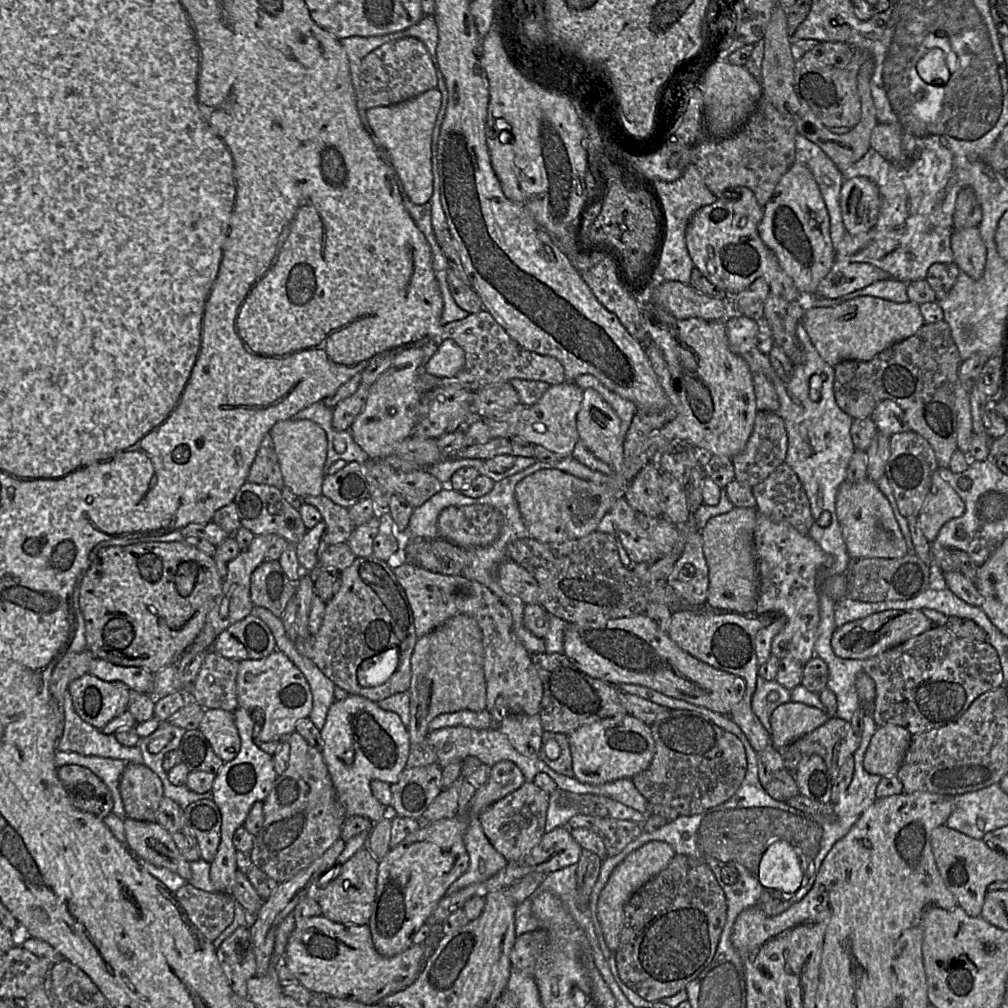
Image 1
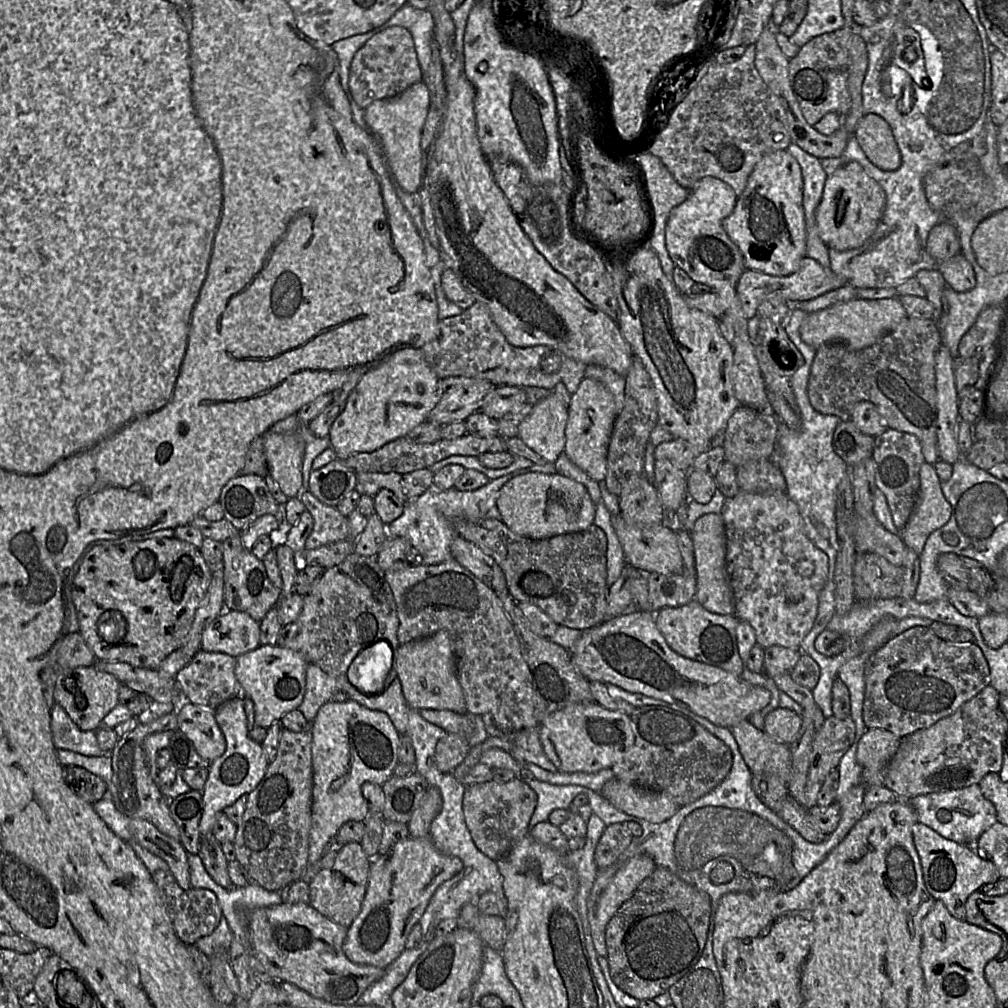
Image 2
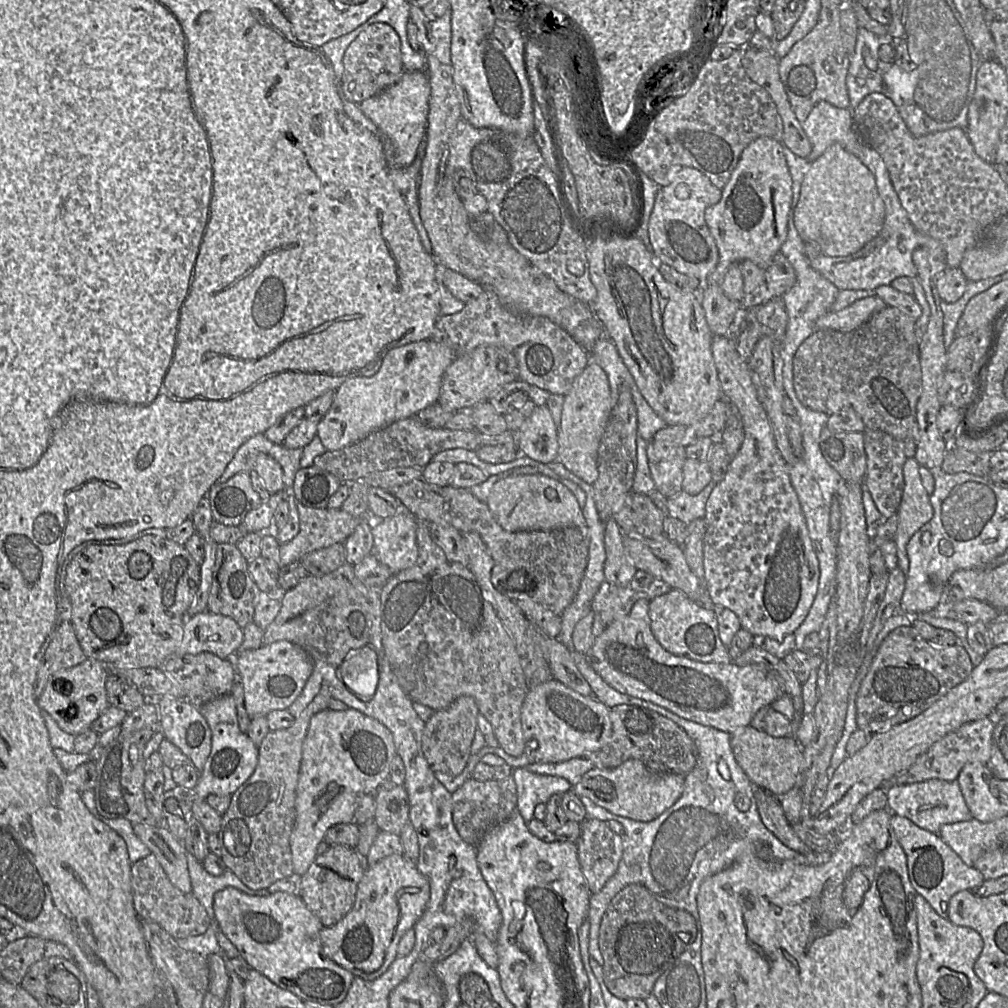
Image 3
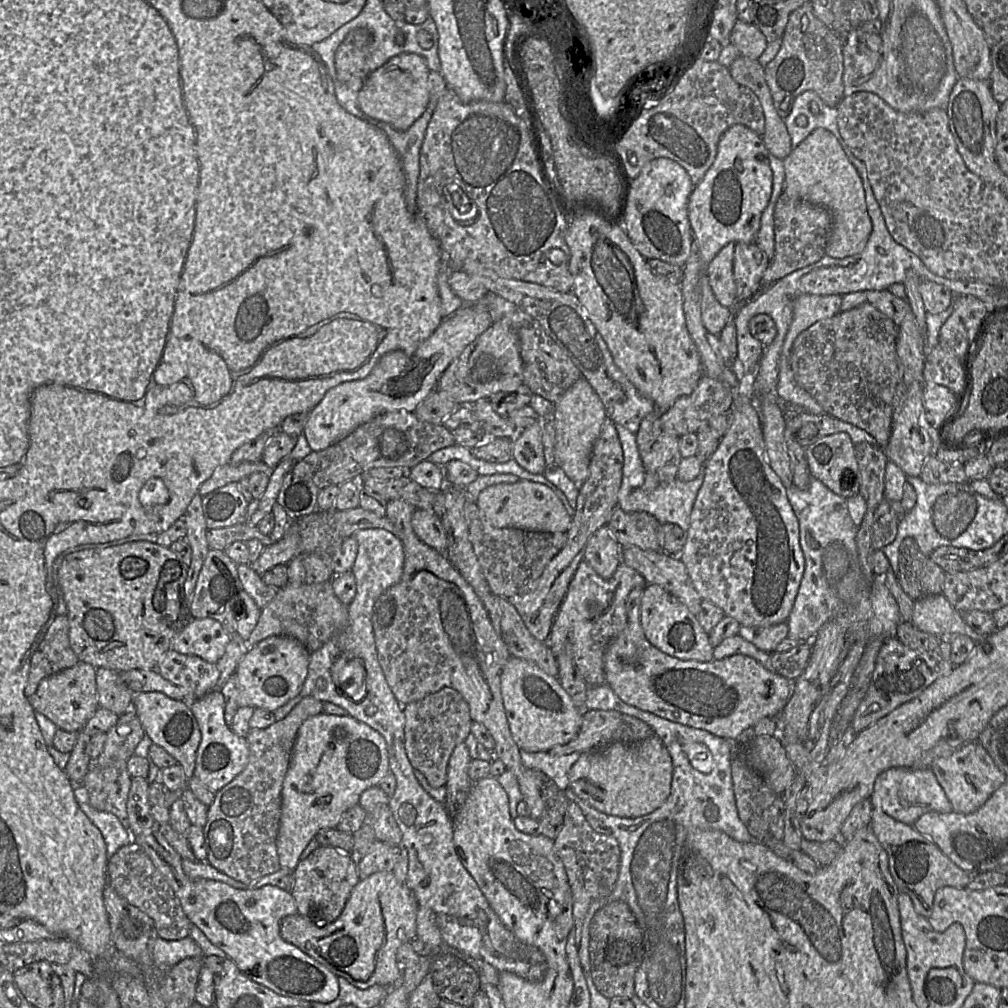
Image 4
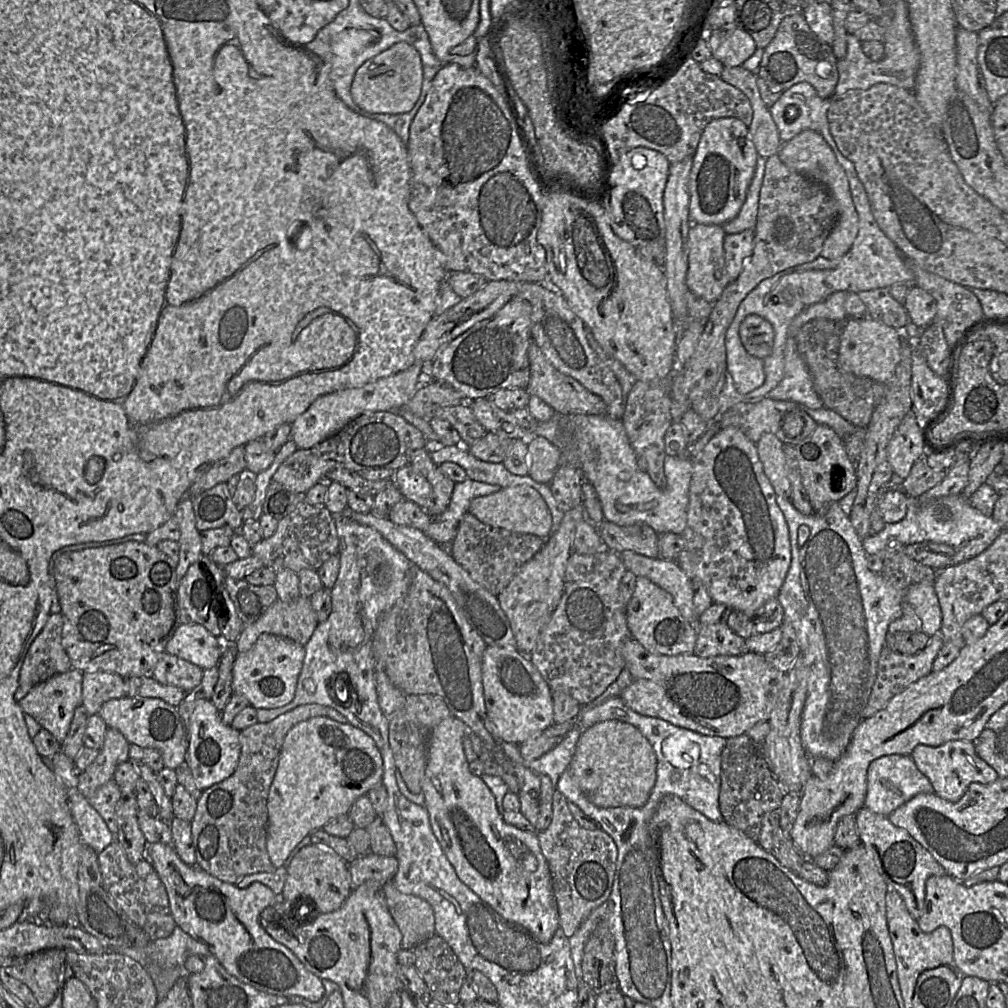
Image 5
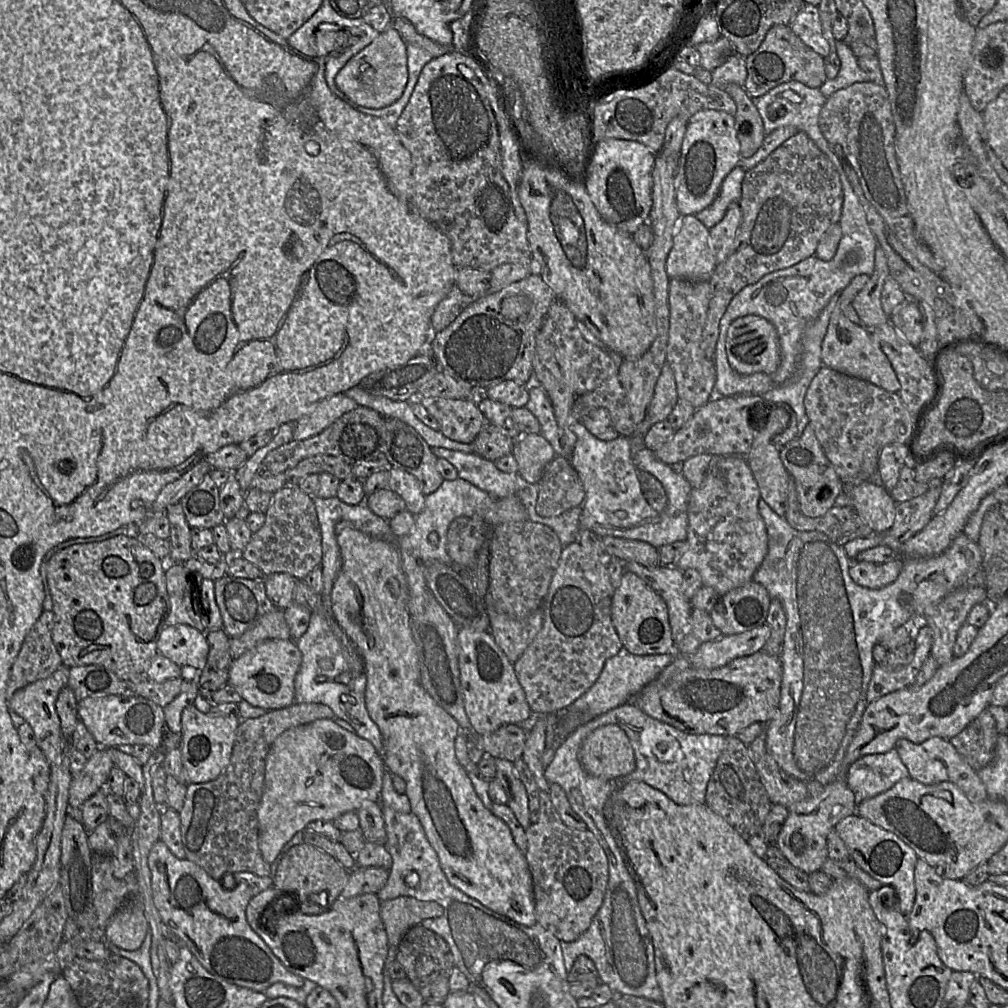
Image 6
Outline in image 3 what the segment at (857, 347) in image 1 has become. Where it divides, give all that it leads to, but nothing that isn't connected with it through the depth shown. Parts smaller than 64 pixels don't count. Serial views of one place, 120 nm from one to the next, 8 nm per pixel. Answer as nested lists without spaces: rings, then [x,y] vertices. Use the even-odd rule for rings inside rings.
[[[867,296],[861,298],[839,311],[830,311],[816,321],[817,330],[853,331],[879,310],[888,306],[880,297]]]

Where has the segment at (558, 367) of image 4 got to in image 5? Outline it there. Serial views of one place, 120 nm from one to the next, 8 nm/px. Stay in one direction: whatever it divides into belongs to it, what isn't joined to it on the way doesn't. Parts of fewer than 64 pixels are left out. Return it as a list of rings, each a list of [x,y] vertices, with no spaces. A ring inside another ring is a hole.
[[[531,341],[528,349],[530,377],[527,392],[547,403],[559,415],[605,415],[607,407],[597,395],[589,392],[577,380],[559,372]]]

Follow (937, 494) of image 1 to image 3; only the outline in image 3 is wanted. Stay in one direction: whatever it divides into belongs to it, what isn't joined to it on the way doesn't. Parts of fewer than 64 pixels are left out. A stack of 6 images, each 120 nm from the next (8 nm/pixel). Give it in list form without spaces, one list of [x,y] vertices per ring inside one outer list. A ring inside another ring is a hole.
[[[908,458],[903,466],[904,488],[897,510],[897,531],[894,541],[897,546],[898,566],[907,573],[907,545],[912,536],[934,514],[930,495],[921,481],[920,464],[914,458]]]

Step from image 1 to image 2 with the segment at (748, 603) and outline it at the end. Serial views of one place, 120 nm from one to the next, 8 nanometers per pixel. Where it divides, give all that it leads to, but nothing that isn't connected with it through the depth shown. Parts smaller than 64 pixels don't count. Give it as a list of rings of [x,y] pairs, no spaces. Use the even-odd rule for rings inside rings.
[[[710,513],[699,517],[689,533],[693,541],[697,580],[695,599],[709,612],[735,615],[734,596],[726,569],[726,535],[721,515]]]

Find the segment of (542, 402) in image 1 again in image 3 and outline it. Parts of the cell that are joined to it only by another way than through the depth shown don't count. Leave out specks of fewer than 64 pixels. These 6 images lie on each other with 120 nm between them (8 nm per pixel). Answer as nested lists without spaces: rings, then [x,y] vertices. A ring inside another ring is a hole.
[[[546,405],[535,406],[517,433],[517,450],[541,464],[557,460],[558,427]]]

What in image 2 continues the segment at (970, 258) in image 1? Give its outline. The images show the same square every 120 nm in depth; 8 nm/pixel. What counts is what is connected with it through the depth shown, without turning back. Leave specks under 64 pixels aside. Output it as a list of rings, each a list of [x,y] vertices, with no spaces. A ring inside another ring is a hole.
[[[961,253],[939,264],[938,269],[942,273],[947,286],[957,292],[969,291],[976,285],[974,268]]]

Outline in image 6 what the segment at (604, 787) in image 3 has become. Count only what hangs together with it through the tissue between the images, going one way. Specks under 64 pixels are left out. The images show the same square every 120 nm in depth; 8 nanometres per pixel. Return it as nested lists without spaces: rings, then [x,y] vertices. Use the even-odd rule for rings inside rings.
[[[615,724],[601,726],[586,737],[579,761],[586,772],[609,781],[627,779],[636,767],[629,738]]]

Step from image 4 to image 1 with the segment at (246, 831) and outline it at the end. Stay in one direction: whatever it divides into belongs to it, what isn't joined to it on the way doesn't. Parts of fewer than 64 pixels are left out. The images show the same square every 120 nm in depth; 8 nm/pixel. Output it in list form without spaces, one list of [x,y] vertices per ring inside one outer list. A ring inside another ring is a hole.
[[[296,731],[287,736],[287,741],[290,746],[288,766],[277,776],[263,800],[263,825],[254,835],[249,853],[253,865],[278,883],[294,877],[340,839],[347,819],[321,750]]]

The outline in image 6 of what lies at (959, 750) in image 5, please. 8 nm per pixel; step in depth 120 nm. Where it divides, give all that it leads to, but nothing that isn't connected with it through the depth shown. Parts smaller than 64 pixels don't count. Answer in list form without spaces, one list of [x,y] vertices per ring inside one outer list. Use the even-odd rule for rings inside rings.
[[[931,737],[922,743],[914,743],[907,739],[898,739],[895,749],[907,767],[910,777],[924,784],[951,782],[967,796],[971,802],[982,802],[988,798],[985,784],[973,769],[958,753],[949,739]]]

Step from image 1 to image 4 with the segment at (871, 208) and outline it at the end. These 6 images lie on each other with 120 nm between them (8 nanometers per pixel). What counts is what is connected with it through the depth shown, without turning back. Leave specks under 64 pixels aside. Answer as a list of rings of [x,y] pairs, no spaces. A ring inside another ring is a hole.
[[[823,128],[815,129],[783,159],[784,193],[825,207],[831,214],[832,227],[825,255],[846,258],[860,253],[872,232],[862,180],[836,137]]]

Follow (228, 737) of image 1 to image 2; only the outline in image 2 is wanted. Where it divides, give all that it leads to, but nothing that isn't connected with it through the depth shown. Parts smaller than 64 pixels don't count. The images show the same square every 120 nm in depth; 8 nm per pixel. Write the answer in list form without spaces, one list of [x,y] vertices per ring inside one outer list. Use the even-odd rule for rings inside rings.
[[[186,703],[177,706],[174,712],[177,730],[192,741],[200,756],[212,762],[225,752],[225,737],[215,719],[214,709]]]

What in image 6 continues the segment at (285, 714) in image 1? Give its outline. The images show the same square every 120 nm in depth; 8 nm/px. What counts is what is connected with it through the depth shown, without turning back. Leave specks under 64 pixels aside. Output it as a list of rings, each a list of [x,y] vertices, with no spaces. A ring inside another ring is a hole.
[[[265,640],[232,660],[230,684],[243,700],[266,710],[281,709],[294,703],[294,680],[302,660],[293,640]]]

